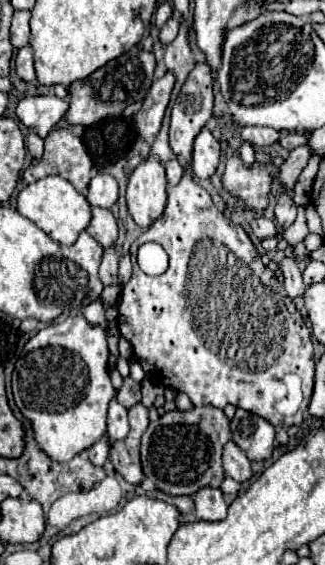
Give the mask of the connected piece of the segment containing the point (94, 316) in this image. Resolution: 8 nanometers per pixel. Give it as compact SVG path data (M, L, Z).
M93 301L91 305L83 307L83 315L87 317L89 323L107 327L107 323L105 323L105 309L103 309L103 303L101 303L101 301Z

